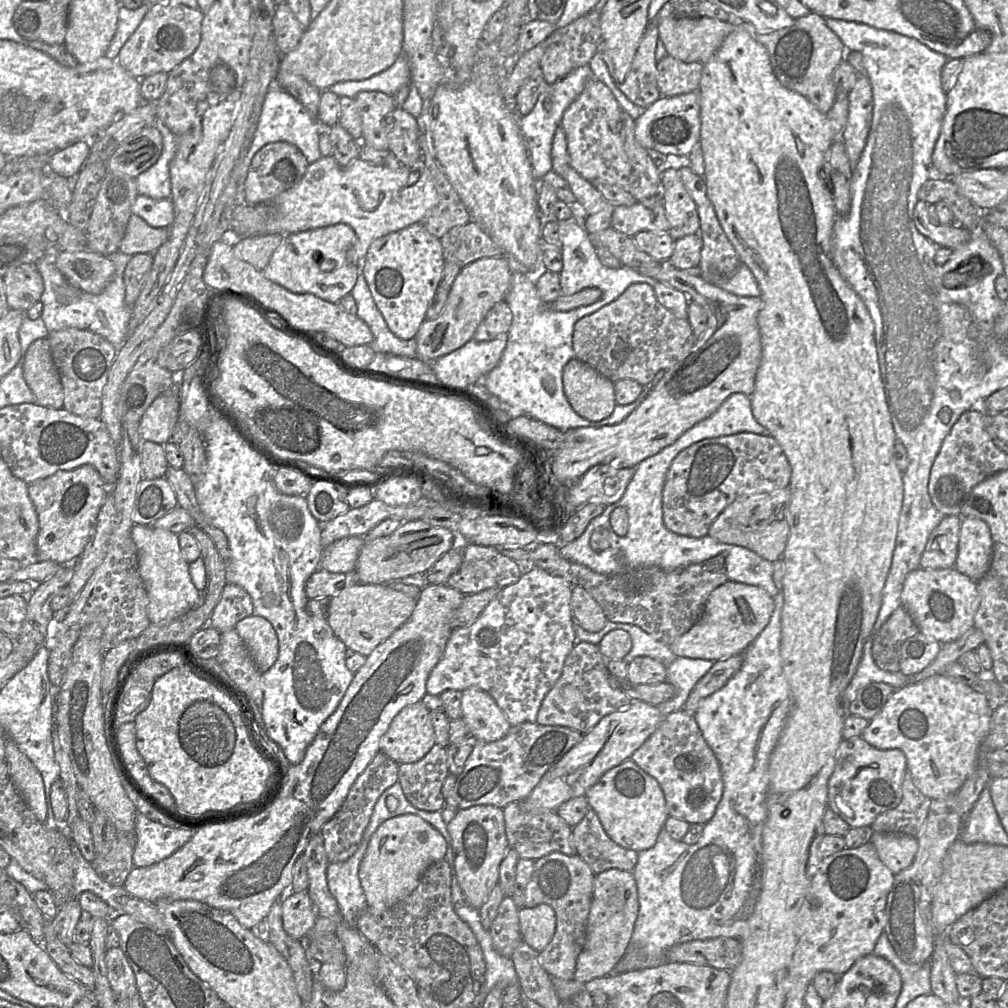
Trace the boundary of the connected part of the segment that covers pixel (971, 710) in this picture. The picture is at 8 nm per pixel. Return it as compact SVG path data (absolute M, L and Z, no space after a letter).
M940 673L897 688L861 737L877 749L900 749L921 793L942 799L958 792L977 767L978 750L990 729L992 713L986 695Z

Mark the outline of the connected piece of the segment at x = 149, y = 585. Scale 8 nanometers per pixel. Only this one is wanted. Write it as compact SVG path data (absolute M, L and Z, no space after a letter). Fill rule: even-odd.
M136 524L132 527L131 538L137 548L139 573L148 596L150 623L167 624L194 608L202 593L192 583L189 563L182 556L178 535L152 525Z

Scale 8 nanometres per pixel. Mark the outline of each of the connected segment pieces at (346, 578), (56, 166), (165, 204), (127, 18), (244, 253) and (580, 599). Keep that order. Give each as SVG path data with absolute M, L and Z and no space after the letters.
M318 568L307 580L305 593L308 599L333 597L343 588L358 584L359 578L353 570L348 573L331 573Z
M90 140L76 142L51 154L47 169L65 178L75 178L90 153Z
M139 194L131 211L155 228L169 228L174 221L174 205L170 198L156 200Z
M147 2L134 10L120 6L117 29L105 54L107 58L117 60L121 48L139 27L151 6Z
M265 234L236 239L233 245L235 254L262 271L268 265L274 251L283 241L281 234Z
M573 585L570 599L572 617L586 631L600 631L607 618L596 600L581 586Z

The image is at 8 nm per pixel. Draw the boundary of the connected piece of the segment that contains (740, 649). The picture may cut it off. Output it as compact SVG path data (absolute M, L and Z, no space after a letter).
M728 580L712 591L698 622L676 638L669 648L677 657L713 662L743 654L766 627L774 608L774 598L762 587Z

